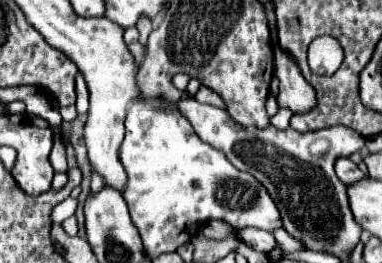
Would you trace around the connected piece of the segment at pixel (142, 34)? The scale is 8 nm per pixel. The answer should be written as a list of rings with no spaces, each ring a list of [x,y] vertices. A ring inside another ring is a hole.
[[[142,17],[137,23],[137,29],[139,31],[139,42],[141,42],[146,49],[149,34],[153,30],[152,23],[146,17]]]

